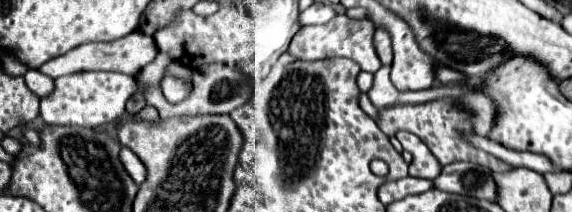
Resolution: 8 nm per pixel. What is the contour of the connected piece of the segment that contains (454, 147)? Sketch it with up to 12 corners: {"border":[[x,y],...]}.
{"border":[[449,99],[379,109],[387,137],[419,135],[441,165],[511,169],[467,143],[471,117]]}

